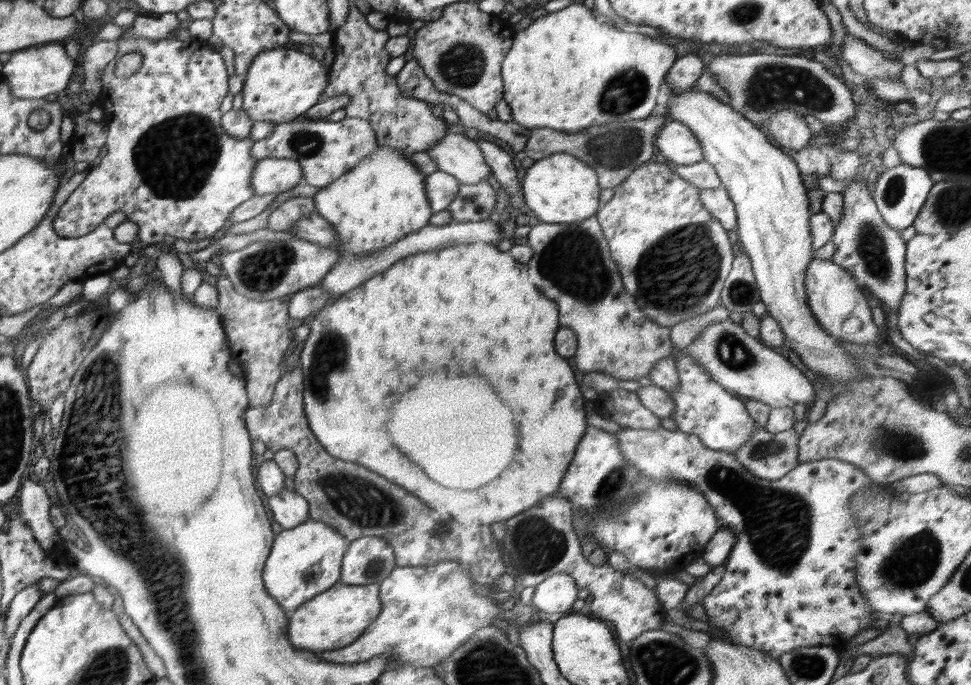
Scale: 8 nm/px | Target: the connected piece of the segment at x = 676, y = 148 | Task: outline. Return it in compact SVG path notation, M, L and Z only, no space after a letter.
M668 120L655 138L655 146L661 152L660 159L685 165L700 162L704 158L703 146L687 124Z

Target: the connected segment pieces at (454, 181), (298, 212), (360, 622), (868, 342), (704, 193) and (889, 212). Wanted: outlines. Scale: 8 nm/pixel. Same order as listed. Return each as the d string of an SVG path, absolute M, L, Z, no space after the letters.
M436 171L425 178L425 191L433 213L445 210L455 199L461 182L454 176Z
M296 196L282 202L270 213L268 228L270 230L288 230L297 220L315 212L314 199L306 196Z
M338 582L288 614L288 638L296 650L322 652L341 649L359 638L377 619L381 608L378 584L346 585Z
M813 255L805 274L805 291L812 316L830 336L865 346L878 346L882 342L867 302L867 292L843 266L834 264L832 259L816 259Z
M722 186L717 189L701 189L699 199L706 210L710 211L719 226L726 231L737 226L737 214L735 204L730 200L728 191Z
M900 163L894 168L886 169L876 179L875 185L873 199L881 217L888 226L900 231L908 226L913 226L913 222L923 209L923 204L926 202L934 182L926 169Z

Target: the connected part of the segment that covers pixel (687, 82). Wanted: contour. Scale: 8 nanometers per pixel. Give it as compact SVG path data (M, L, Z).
M690 53L676 59L668 74L665 75L665 82L673 92L680 94L694 86L700 75L705 72L705 68L699 54Z

